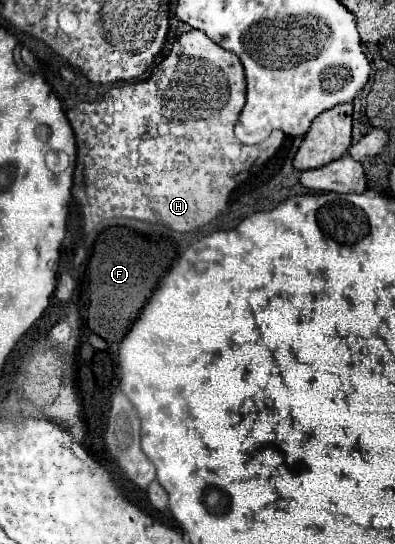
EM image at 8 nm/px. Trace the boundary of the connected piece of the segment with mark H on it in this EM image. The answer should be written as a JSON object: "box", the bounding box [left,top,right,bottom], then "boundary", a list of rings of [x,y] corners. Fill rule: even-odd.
{"box":[68,30,284,232],"boundary":[[[190,30],[190,32],[182,34],[172,44],[170,52],[154,68],[154,72],[150,74],[148,80],[142,80],[138,84],[124,84],[122,88],[110,88],[104,94],[102,100],[98,100],[98,102],[82,102],[76,108],[72,108],[68,112],[68,118],[72,122],[72,128],[76,132],[76,142],[78,142],[78,162],[76,162],[76,170],[74,170],[72,196],[74,196],[74,202],[80,206],[80,216],[82,216],[82,222],[84,222],[84,228],[86,228],[84,232],[94,230],[96,224],[100,224],[102,220],[110,220],[110,218],[130,218],[130,220],[140,220],[140,222],[148,222],[148,224],[160,224],[160,226],[166,226],[166,228],[176,230],[176,232],[190,232],[190,230],[202,228],[212,218],[216,218],[220,212],[224,212],[226,206],[228,206],[232,190],[238,186],[238,176],[244,174],[244,172],[248,172],[262,156],[270,158],[280,148],[280,144],[284,140],[284,132],[282,132],[280,138],[268,140],[268,142],[262,142],[262,144],[256,144],[256,146],[246,146],[240,140],[236,140],[236,136],[234,136],[234,124],[236,124],[238,114],[242,112],[245,102],[246,78],[244,68],[240,64],[238,56],[232,54],[232,52],[228,52],[228,50],[224,50],[224,48],[220,48],[218,44],[214,44],[200,30]]]}

